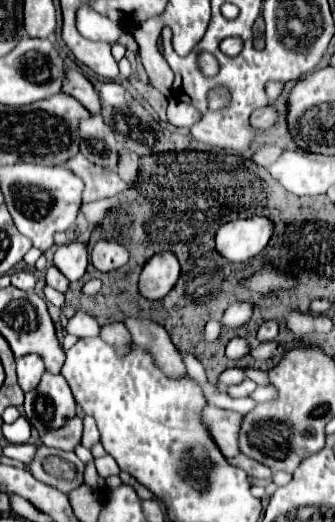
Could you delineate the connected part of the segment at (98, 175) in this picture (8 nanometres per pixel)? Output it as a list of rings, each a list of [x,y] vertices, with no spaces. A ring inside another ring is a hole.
[[[77,153],[77,157],[71,157],[65,163],[65,167],[83,179],[83,183],[85,183],[83,201],[85,203],[97,201],[97,199],[107,199],[107,197],[113,197],[127,189],[127,183],[113,169],[95,165],[91,161],[87,161],[81,153]]]

